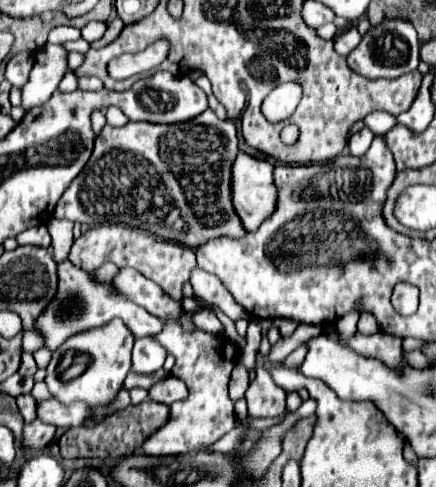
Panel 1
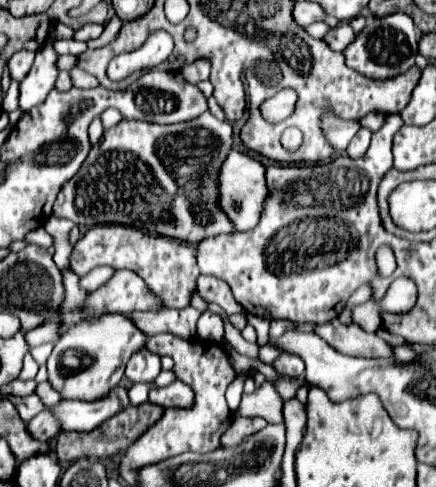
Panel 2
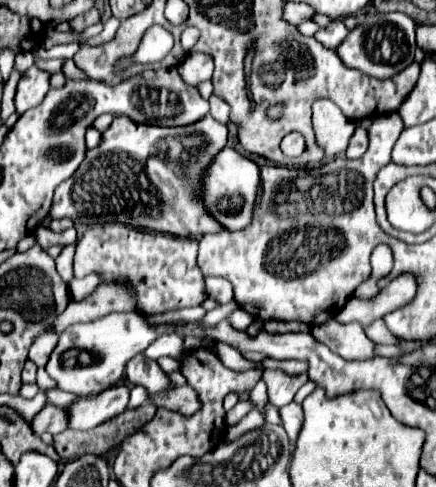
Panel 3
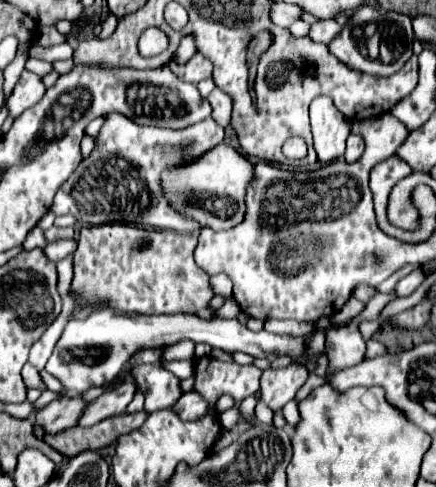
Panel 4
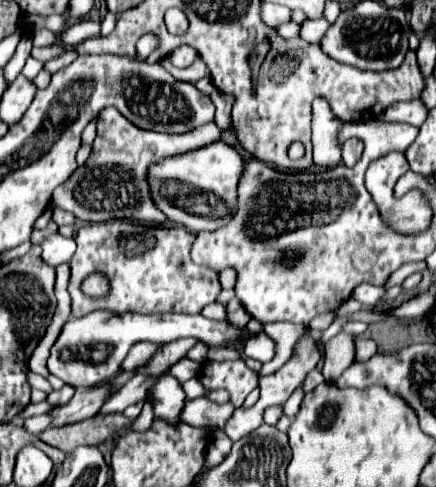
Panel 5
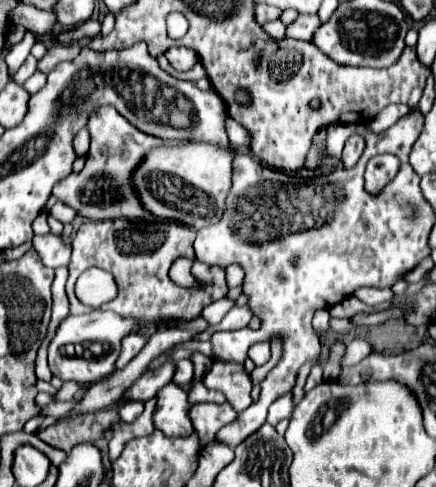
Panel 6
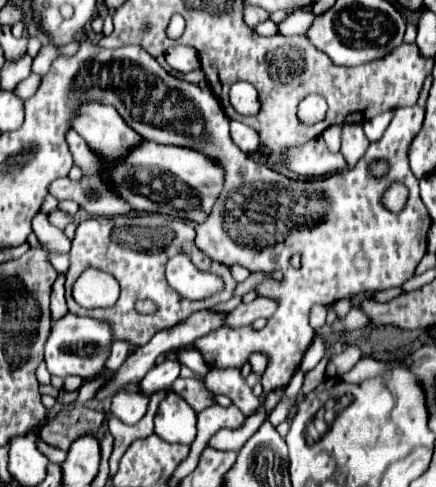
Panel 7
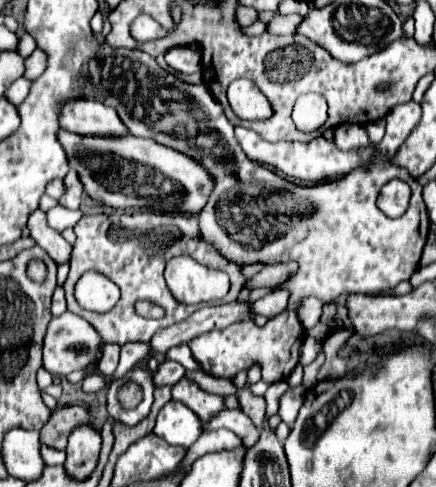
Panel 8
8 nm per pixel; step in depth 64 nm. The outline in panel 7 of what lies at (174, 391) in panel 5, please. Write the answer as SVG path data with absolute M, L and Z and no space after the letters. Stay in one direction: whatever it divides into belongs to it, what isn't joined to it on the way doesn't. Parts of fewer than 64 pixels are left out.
M170 392L154 418L156 434L174 444L192 444L196 438L196 412L174 392Z

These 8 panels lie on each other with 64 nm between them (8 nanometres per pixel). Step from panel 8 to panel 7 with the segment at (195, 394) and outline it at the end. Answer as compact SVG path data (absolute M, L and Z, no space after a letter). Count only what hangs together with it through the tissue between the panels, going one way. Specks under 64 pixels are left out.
M178 378L170 390L176 392L178 396L182 396L192 406L194 412L202 412L204 408L210 408L212 404L216 404L216 400L214 400L216 394L210 392L202 382L194 380L194 378L190 378L190 380Z

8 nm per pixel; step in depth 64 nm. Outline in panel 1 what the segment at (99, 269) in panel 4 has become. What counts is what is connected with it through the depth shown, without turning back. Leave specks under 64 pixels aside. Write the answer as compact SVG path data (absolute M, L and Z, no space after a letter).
M104 222L94 224L86 234L82 234L78 240L74 240L74 246L70 250L70 258L76 268L84 268L86 272L94 272L104 262L114 262L118 268L130 266L136 268L142 276L154 280L164 294L168 294L172 300L182 304L182 288L190 280L190 272L196 268L196 252L194 248L186 248L182 244L176 244L174 240L160 240L144 230L128 228L119 222Z

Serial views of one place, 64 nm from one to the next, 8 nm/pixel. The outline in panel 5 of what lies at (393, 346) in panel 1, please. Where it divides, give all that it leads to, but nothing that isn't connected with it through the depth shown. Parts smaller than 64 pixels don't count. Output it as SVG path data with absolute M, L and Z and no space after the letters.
M340 332L324 346L324 378L336 382L340 374L354 362L354 336Z

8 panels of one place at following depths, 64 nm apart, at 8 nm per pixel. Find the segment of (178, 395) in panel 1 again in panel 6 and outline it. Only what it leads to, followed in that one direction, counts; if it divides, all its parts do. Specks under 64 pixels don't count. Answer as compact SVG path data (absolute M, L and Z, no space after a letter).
M226 402L226 404L192 404L190 408L194 430L200 438L200 450L214 440L216 432L236 420L238 412Z

